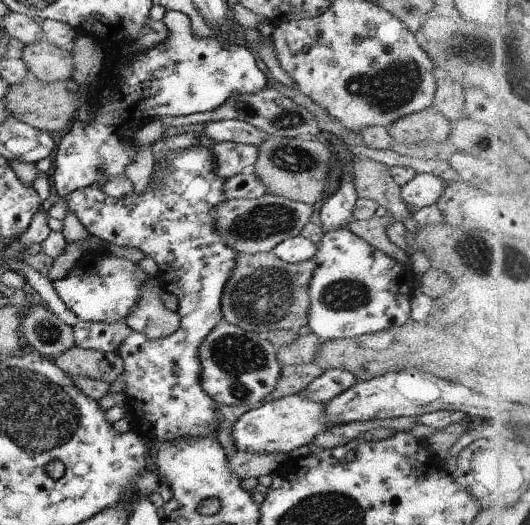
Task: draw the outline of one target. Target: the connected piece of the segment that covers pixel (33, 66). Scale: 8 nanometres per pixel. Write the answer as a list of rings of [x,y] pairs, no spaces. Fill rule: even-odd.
[[[45,39],[25,44],[16,55],[25,64],[29,75],[45,83],[65,82],[74,77],[74,50],[51,45]]]

